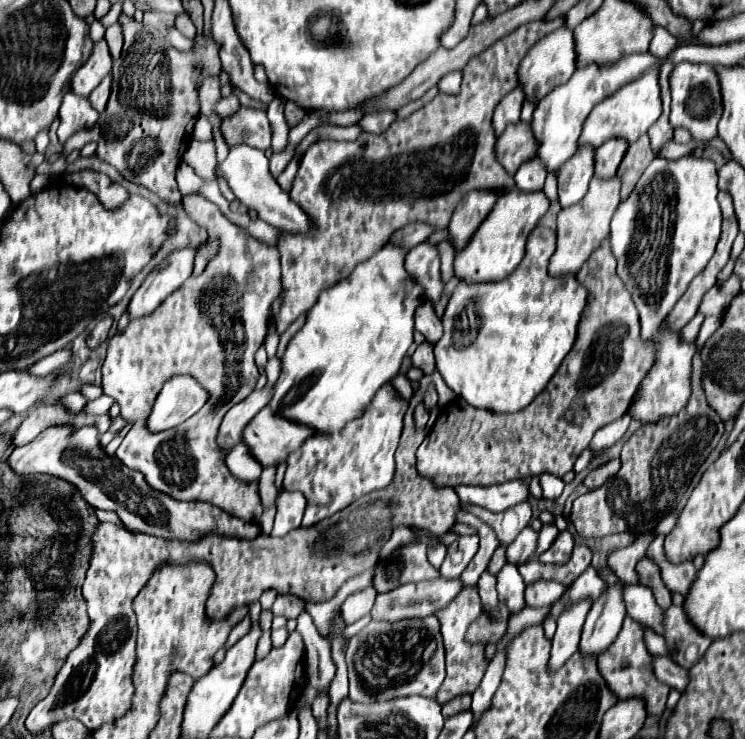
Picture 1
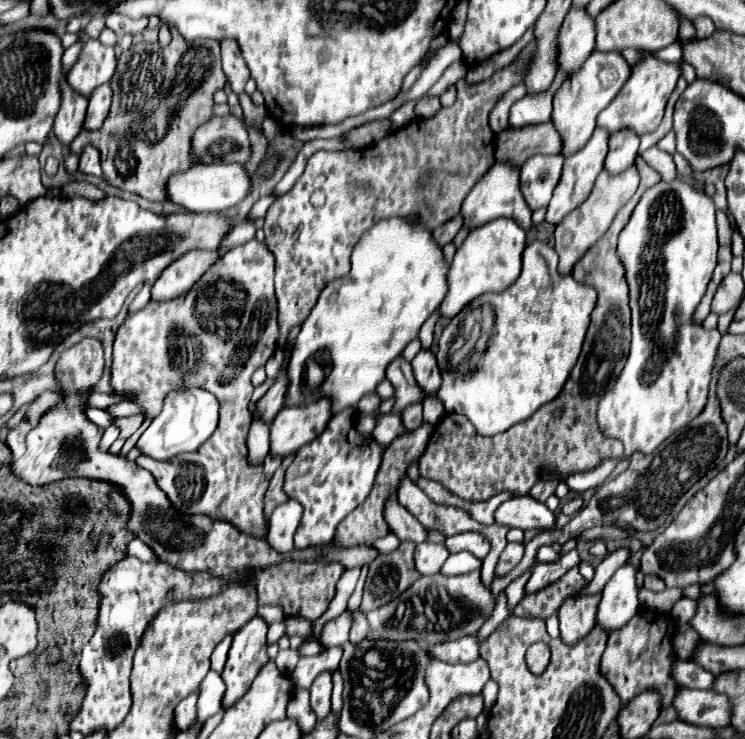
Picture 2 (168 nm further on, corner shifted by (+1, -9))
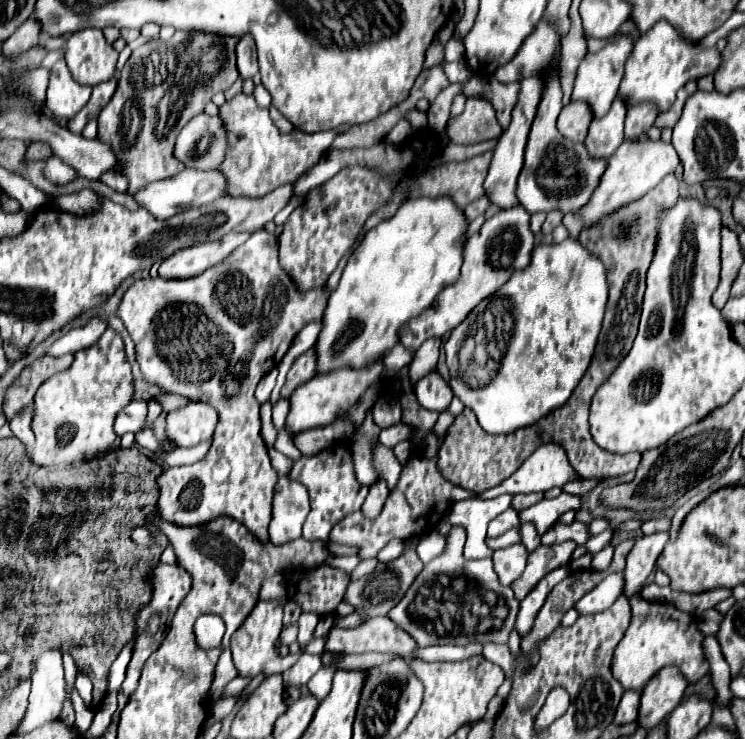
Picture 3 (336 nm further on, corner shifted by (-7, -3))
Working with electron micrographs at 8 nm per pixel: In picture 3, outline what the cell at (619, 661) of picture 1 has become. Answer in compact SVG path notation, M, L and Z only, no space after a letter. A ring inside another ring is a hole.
M640 594L630 598L632 620L630 626L614 650L612 674L614 678L628 688L644 688L646 682L664 666L678 666L690 684L698 682L708 672L708 660L704 654L704 634L698 630L696 618L676 610L672 604L648 602Z

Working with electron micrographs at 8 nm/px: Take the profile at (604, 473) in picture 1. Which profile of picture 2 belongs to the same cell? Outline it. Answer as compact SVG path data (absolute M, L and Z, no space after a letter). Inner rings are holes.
M578 495L565 502L561 510L565 515L573 516L583 507L583 505L582 496Z

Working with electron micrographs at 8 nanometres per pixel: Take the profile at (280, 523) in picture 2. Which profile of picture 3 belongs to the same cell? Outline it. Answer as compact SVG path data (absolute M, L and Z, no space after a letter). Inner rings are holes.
M288 476L280 478L274 490L270 542L280 546L302 536L302 524L308 516L308 492L300 482L292 482Z

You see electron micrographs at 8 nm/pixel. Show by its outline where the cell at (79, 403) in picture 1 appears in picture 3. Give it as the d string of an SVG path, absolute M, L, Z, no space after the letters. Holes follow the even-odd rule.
M134 400L126 406L126 412L120 412L116 416L116 424L114 424L114 430L118 436L126 434L126 432L132 432L132 434L138 434L146 428L150 428L150 424L146 422L146 412L148 412L148 404L144 400Z

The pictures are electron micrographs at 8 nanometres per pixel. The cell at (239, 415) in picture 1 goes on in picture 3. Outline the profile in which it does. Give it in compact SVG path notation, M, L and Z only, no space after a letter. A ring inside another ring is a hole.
M310 348L306 350L304 354L300 354L292 368L288 370L288 376L286 376L286 384L282 388L282 398L290 398L290 394L302 384L302 382L308 382L312 376L316 374L316 350Z

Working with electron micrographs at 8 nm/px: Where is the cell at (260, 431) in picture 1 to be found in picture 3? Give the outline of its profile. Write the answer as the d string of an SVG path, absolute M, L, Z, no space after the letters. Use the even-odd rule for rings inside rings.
M382 358L380 362L376 362L376 366L366 366L364 370L332 370L332 374L316 374L312 380L300 384L294 392L292 392L292 408L286 420L286 426L290 432L298 434L310 428L318 428L318 426L326 426L332 424L336 418L344 416L346 410L382 376L384 364Z

